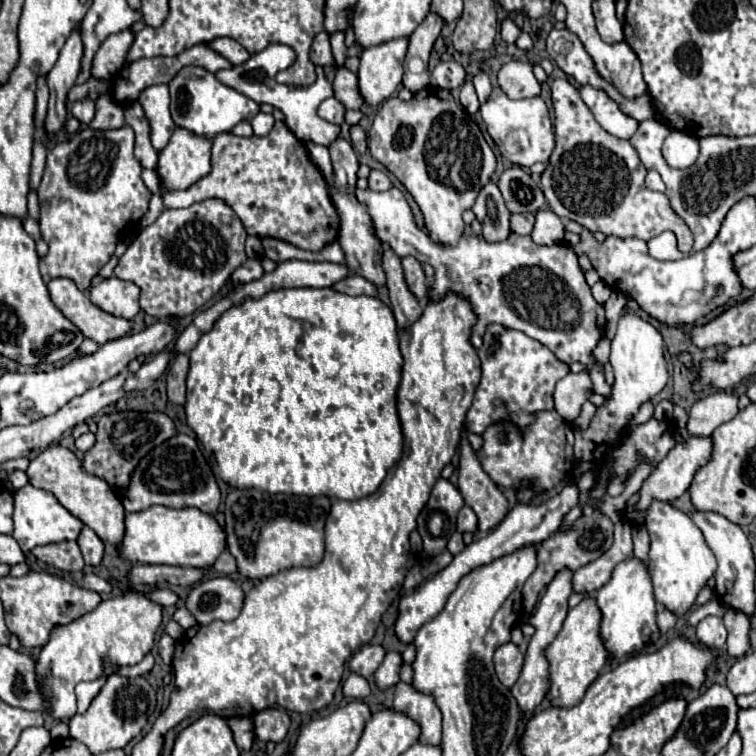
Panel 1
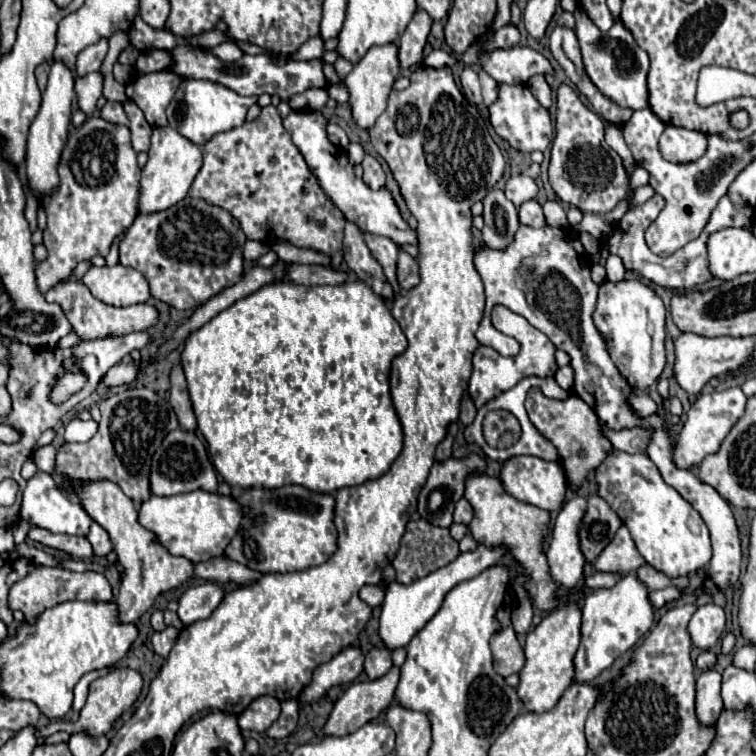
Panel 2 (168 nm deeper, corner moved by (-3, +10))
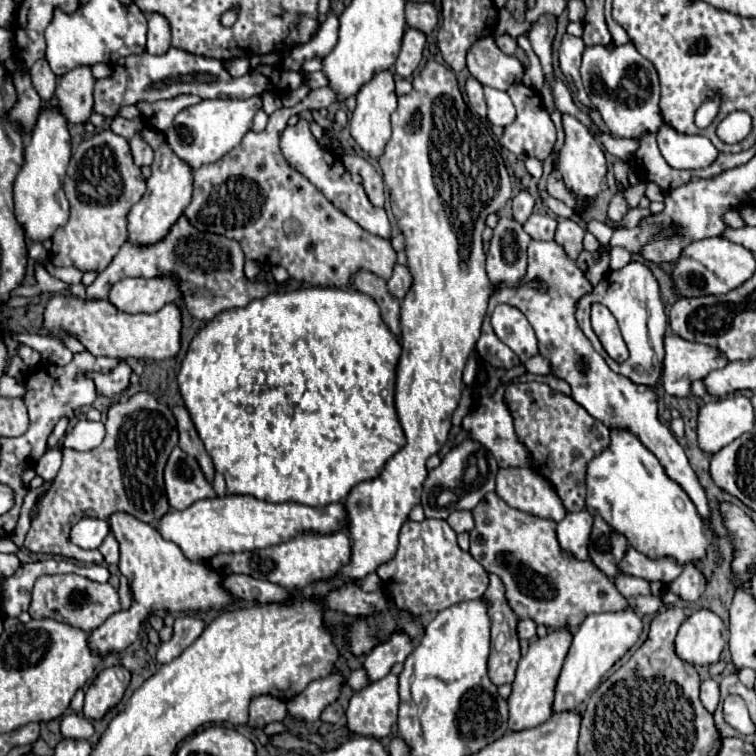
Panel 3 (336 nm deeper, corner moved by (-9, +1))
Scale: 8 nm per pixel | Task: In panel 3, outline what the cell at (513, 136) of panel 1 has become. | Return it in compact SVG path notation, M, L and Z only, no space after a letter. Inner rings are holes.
M515 84L507 90L507 94L511 96L515 108L517 108L517 118L513 124L509 124L505 130L503 130L503 136L501 136L501 146L505 146L507 150L511 150L513 154L527 154L531 158L537 158L537 160L545 160L551 150L553 150L553 144L557 140L557 134L555 134L555 124L553 120L549 118L549 112L545 110L545 106L541 104L541 96L537 94L537 90L533 88L527 88L525 84Z

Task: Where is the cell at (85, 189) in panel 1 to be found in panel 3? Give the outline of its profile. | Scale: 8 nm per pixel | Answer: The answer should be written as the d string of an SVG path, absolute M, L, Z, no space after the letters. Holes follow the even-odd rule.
M111 130L95 132L91 138L83 140L71 156L65 194L71 204L71 216L69 222L53 234L49 258L55 266L75 266L83 272L101 272L127 242L127 214L145 194L143 174L133 162L129 142ZM81 184L85 184L85 190Z

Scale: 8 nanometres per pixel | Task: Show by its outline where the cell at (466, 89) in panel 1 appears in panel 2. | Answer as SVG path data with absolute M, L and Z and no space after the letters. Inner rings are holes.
M465 67L461 73L461 89L463 95L467 97L469 103L477 105L481 103L481 87L479 87L479 79L477 79L477 71L471 67Z

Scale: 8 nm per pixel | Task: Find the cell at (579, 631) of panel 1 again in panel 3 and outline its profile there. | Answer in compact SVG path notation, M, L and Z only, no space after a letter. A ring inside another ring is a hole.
M559 628L549 632L545 638L539 638L529 644L527 654L521 658L517 668L517 678L513 682L513 692L507 698L509 702L509 730L525 730L535 728L553 714L553 700L555 700L555 686L573 642L573 634L569 628Z

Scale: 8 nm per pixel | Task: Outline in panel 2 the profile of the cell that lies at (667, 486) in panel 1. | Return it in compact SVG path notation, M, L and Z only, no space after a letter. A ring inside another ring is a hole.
M739 386L723 389L723 391L713 391L713 393L701 393L697 397L697 401L691 405L683 431L681 431L679 439L675 441L673 461L683 469L691 469L691 467L699 465L703 461L703 457L717 453L717 449L719 449L721 441L725 439L725 435L729 433L729 429L737 423L737 419L743 416L747 400L748 398Z

